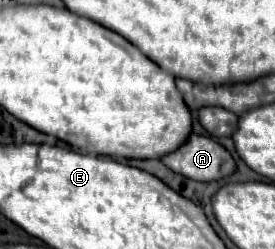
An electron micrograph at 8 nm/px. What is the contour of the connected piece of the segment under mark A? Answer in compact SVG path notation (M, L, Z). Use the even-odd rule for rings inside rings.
M189 134L185 144L165 154L161 162L173 172L201 182L219 180L235 170L231 154L213 138L199 134Z

